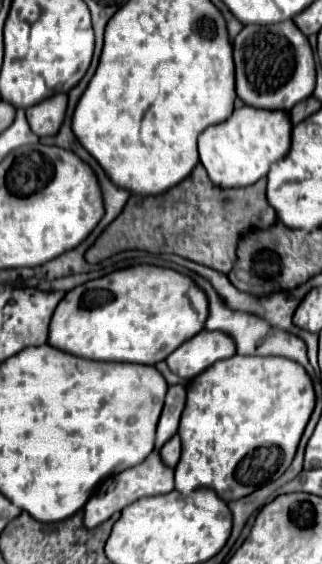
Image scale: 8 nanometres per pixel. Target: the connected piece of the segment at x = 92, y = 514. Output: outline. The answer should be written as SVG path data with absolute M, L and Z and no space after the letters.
M154 451L148 461L136 465L136 467L130 467L126 471L122 471L120 475L116 475L104 491L98 491L94 493L88 503L84 505L84 525L88 529L108 521L116 511L122 511L126 505L134 503L136 499L140 497L148 497L148 495L164 495L164 493L170 493L174 491L174 471L170 467L166 467L158 455L158 451Z

